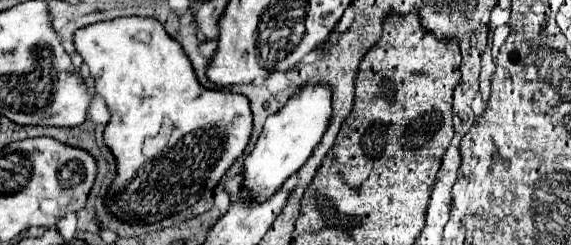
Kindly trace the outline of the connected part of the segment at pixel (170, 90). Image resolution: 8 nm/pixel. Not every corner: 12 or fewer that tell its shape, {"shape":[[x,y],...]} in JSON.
{"shape":[[159,20],[73,36],[117,158],[107,206],[151,224],[245,152],[249,98],[205,88]]}

